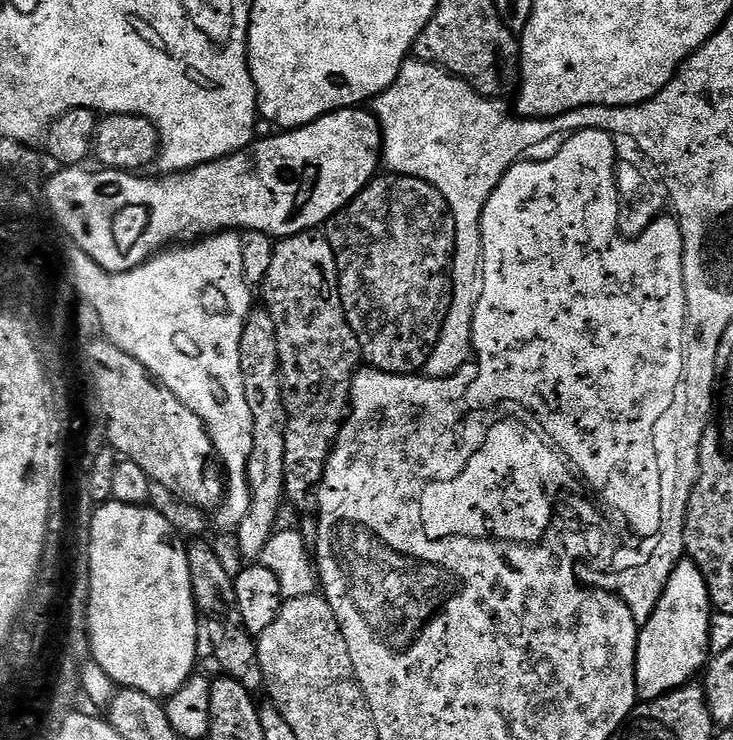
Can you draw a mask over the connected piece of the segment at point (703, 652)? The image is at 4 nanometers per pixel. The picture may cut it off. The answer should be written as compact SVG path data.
M687 558L678 561L654 614L640 630L636 647L636 694L641 701L656 700L683 688L700 667L700 671L705 667L710 656L708 635L713 615L712 599L702 570Z

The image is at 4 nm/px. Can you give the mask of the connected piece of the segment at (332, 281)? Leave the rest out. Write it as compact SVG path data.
M313 230L311 232L299 232L293 236L286 236L275 241L276 249L274 250L274 258L270 261L270 270L266 273L262 285L264 291L263 303L269 314L273 316L274 327L277 330L278 340L278 358L280 359L281 374L281 396L284 399L286 418L288 425L286 426L286 454L285 454L285 478L284 478L284 499L290 505L293 504L298 511L304 512L300 514L312 514L319 509L320 503L316 497L324 471L326 470L326 462L330 458L332 448L336 445L336 439L340 433L340 427L348 415L350 401L352 398L352 377L356 375L362 364L360 347L358 346L358 338L354 334L354 330L350 330L350 322L344 313L342 306L342 298L340 297L340 283L338 282L338 270L336 269L336 259L334 258L334 250L330 250L330 242L323 231Z

